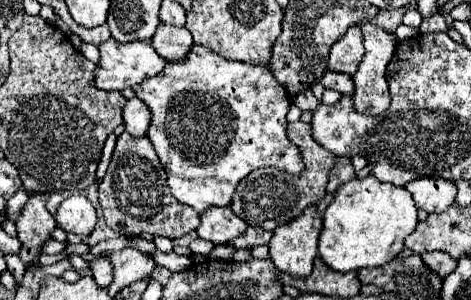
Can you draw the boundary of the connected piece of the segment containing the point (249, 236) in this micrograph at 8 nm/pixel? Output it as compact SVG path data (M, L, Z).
M249 226L241 238L235 238L231 242L227 242L229 246L233 246L235 250L241 250L241 248L251 248L251 246L259 246L259 244L269 244L273 232L267 232L263 228L253 228Z

